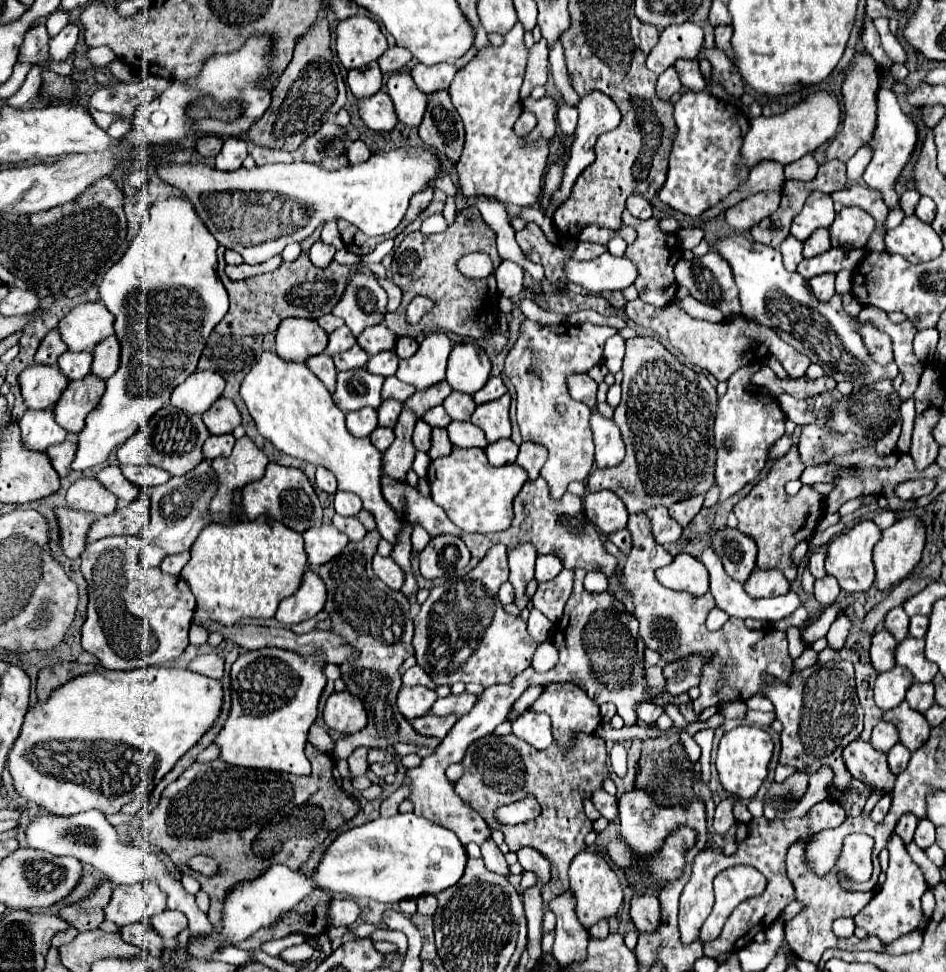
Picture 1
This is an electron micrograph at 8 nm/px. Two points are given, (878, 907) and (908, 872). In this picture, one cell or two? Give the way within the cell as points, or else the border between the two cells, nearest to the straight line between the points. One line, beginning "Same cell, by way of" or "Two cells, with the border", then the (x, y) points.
Same cell, by way of (891, 888)

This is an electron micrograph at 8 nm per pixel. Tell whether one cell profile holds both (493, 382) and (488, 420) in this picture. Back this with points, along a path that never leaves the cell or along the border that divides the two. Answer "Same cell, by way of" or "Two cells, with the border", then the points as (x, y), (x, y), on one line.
Two cells, with the border (477, 406), (483, 405), (484, 403), (490, 401), (496, 401), (496, 399), (501, 399), (508, 392)

